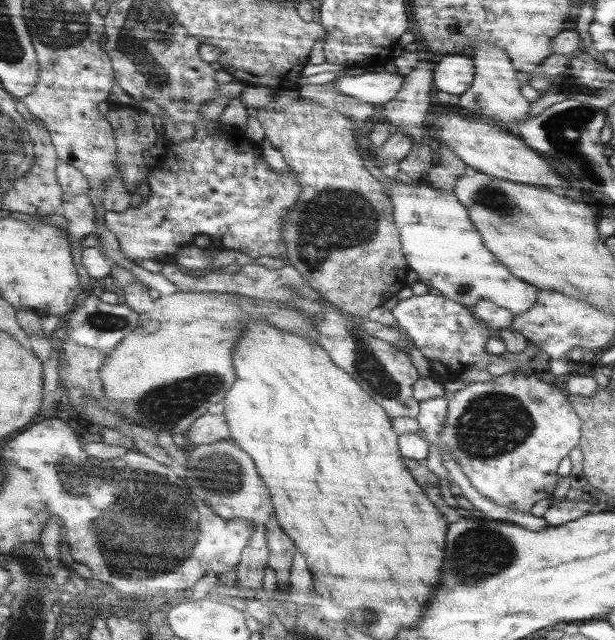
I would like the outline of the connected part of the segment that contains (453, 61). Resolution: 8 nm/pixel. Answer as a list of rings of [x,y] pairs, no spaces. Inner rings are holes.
[[[446,55],[435,60],[433,84],[446,94],[462,94],[473,79],[473,61],[470,56]]]

